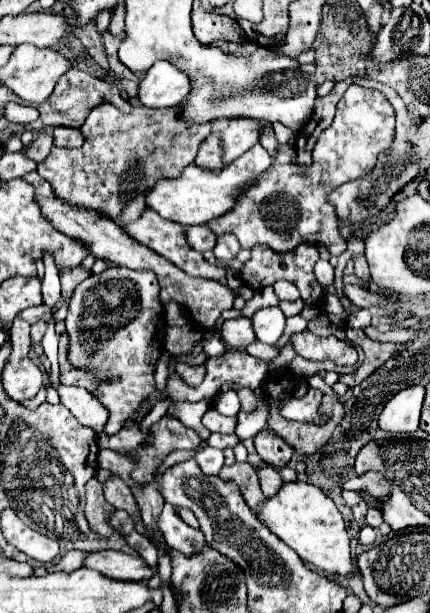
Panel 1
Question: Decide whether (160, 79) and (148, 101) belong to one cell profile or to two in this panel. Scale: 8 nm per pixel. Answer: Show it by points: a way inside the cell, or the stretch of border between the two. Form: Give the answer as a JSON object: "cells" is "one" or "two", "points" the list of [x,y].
{"cells":"one","points":[[153,89]]}

